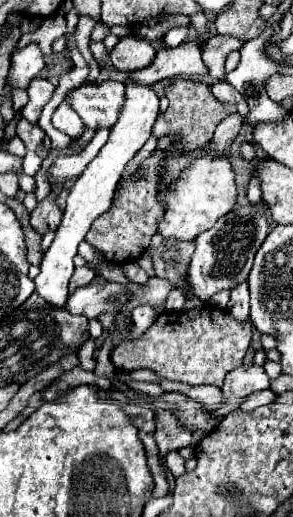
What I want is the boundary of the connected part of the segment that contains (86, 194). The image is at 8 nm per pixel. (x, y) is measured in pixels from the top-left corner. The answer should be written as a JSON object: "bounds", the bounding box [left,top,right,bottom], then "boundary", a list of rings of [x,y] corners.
{"bounds":[35,80,159,308],"boundary":[[[129,80],[125,84],[125,102],[121,106],[119,120],[111,128],[107,144],[89,162],[89,166],[83,170],[83,174],[75,180],[73,188],[69,190],[67,208],[63,212],[61,226],[55,232],[51,248],[45,252],[45,256],[41,260],[41,266],[39,266],[41,272],[35,278],[35,286],[37,286],[39,296],[43,296],[47,302],[51,302],[51,304],[55,304],[59,308],[65,304],[67,294],[69,294],[67,284],[69,284],[69,278],[73,274],[73,256],[77,254],[77,246],[85,238],[85,234],[89,232],[89,228],[95,222],[95,218],[99,218],[101,214],[105,214],[111,208],[113,192],[115,192],[115,186],[117,186],[117,182],[119,182],[119,178],[123,174],[125,164],[149,140],[151,128],[153,128],[157,116],[159,116],[159,98],[157,98],[155,90],[149,84],[141,84],[137,80]]]}

